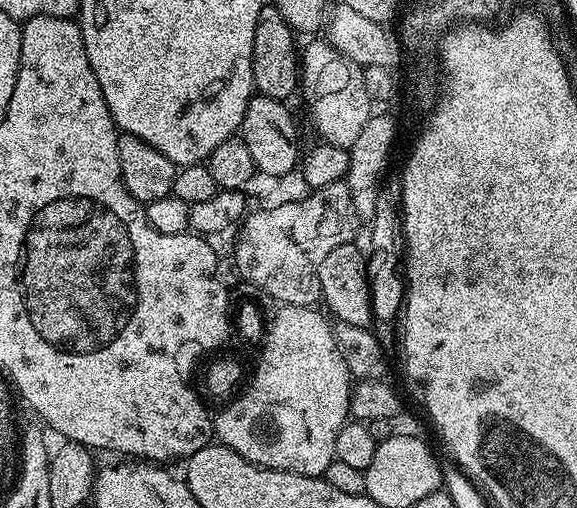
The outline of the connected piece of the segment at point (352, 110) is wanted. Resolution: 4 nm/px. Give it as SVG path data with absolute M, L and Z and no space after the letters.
M313 38L310 40L313 41L306 48L304 45L299 56L299 84L303 92L305 88L305 100L309 103L309 114L317 126L318 134L321 135L318 137L324 143L334 144L340 148L350 148L355 142L355 138L359 138L363 126L367 126L371 115L371 101L367 94L367 86L363 86L362 67L339 50L335 50L335 46L330 44L328 39Z

